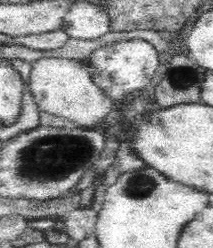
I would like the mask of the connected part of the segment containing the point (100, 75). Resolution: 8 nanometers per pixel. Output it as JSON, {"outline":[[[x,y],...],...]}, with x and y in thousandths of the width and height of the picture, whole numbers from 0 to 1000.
{"outline":[[[624,153],[437,206],[418,234],[380,246],[380,262],[418,278],[437,331],[451,331],[460,351],[474,351],[535,407],[559,415],[592,403],[610,379],[709,339],[709,315],[746,274],[746,206],[728,181],[685,161]]]}

